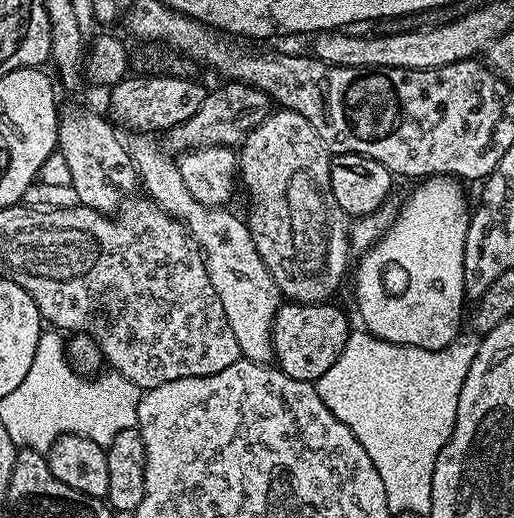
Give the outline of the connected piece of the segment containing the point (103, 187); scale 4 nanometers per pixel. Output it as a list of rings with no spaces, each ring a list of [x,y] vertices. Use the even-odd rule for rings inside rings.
[[[61,109],[59,116],[58,153],[66,156],[66,165],[70,167],[70,190],[76,193],[75,201],[99,214],[115,215],[138,190],[136,166],[128,155],[125,139],[116,135],[117,127],[107,117],[104,119],[92,110]]]

